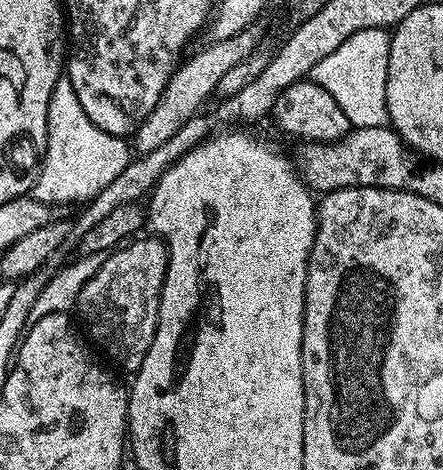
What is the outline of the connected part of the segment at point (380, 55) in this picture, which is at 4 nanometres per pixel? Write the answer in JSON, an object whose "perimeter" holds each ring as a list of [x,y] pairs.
{"perimeter":[[[367,28],[363,32],[355,32],[351,40],[353,46],[353,82],[324,83],[327,92],[335,96],[335,104],[343,108],[349,117],[350,127],[375,128],[386,125],[389,121],[387,112],[387,64],[389,63],[389,30]]]}

